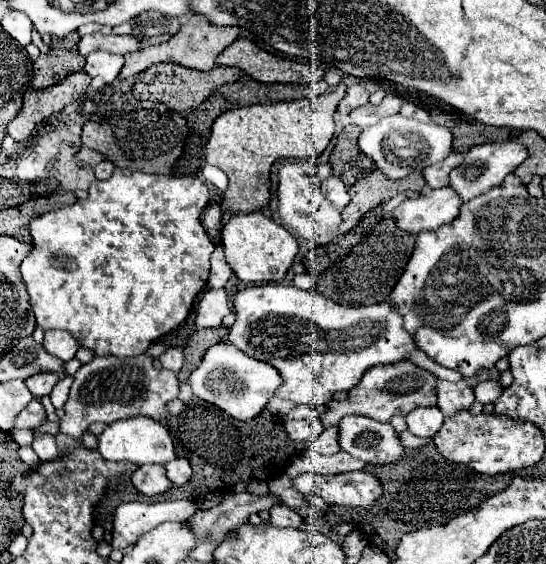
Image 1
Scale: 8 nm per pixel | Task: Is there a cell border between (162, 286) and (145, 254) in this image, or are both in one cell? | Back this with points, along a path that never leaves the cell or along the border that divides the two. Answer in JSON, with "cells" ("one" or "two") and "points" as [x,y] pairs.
{"cells":"one","points":[[145,274]]}

